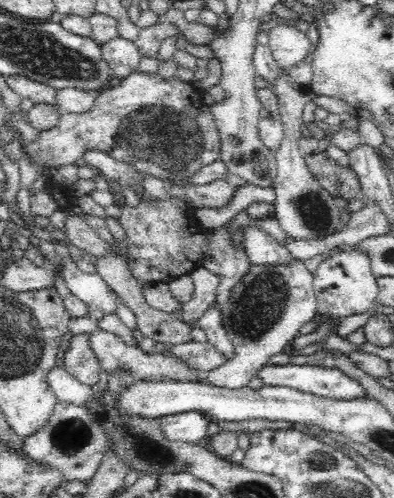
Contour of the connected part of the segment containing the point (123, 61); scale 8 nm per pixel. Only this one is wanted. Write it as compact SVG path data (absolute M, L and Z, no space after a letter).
M123 36L110 39L102 45L103 59L111 66L111 77L123 81L132 73L139 72L138 65L141 56L134 41Z

